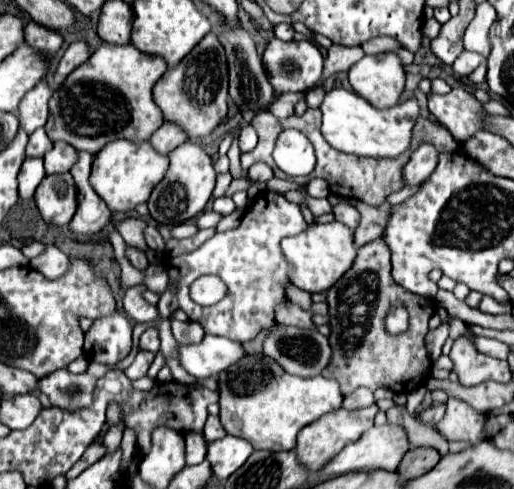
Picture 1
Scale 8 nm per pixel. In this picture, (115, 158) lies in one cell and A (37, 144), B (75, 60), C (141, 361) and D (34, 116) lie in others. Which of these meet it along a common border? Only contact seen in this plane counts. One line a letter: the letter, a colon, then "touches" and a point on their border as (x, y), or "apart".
A: apart
B: apart
C: apart
D: apart

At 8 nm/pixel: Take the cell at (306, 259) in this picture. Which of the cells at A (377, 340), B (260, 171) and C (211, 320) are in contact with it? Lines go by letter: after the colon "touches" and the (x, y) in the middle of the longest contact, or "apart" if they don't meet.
A: touches (345, 272)
B: apart
C: touches (284, 255)

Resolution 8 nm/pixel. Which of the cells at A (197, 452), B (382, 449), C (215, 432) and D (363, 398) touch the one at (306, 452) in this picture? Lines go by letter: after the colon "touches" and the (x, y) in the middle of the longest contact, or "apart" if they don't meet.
A: apart
B: touches (343, 448)
C: apart
D: touches (357, 409)

